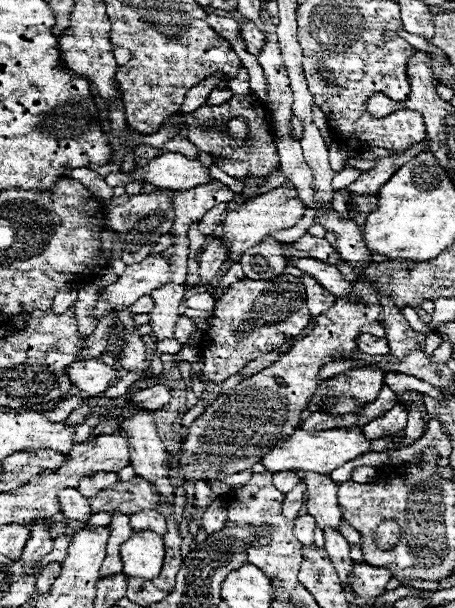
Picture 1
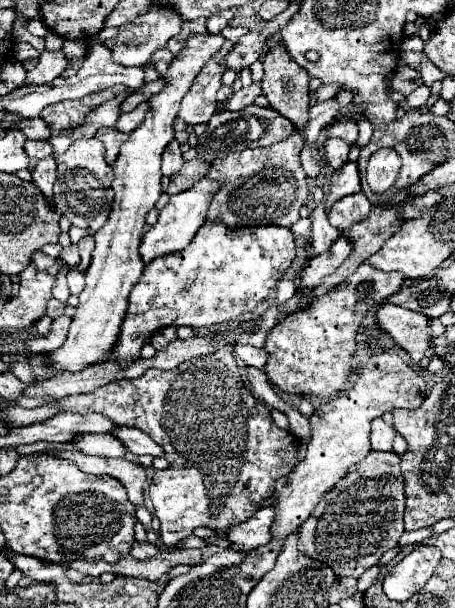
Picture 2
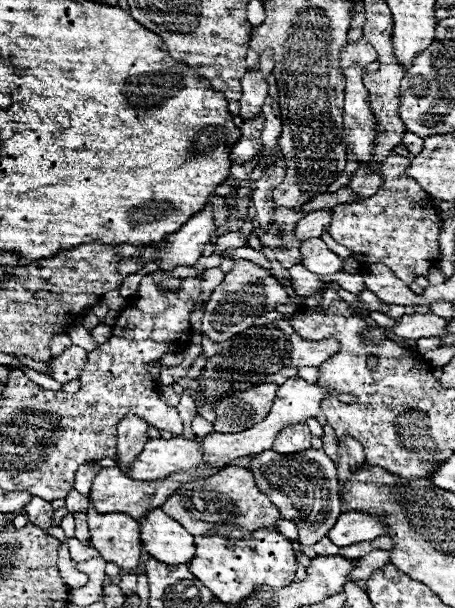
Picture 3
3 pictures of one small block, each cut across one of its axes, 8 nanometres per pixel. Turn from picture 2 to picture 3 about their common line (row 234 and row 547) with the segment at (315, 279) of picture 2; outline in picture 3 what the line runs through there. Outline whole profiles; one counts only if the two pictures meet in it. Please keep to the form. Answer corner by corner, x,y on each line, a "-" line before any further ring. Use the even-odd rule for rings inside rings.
342,512
334,528
328,532
328,538
336,546
344,548
344,546
352,546
358,542
374,540
384,534
386,534
386,526
382,520
370,514
362,514
362,512

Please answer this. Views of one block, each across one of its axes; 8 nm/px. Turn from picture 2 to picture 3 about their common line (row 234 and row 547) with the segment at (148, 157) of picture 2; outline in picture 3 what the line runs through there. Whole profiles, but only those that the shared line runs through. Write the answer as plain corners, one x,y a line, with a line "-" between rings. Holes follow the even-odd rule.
88,512
88,528
90,528
90,542
92,546
100,552
100,556
106,562
114,562
116,566
124,570
136,570
140,564
142,556
142,544
140,544
140,524
128,516
128,514
98,514
98,512

